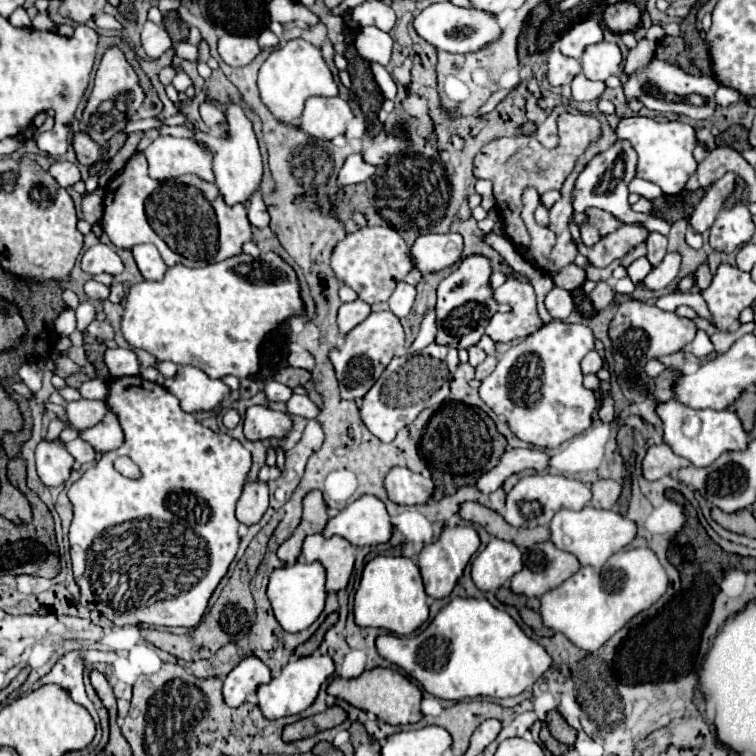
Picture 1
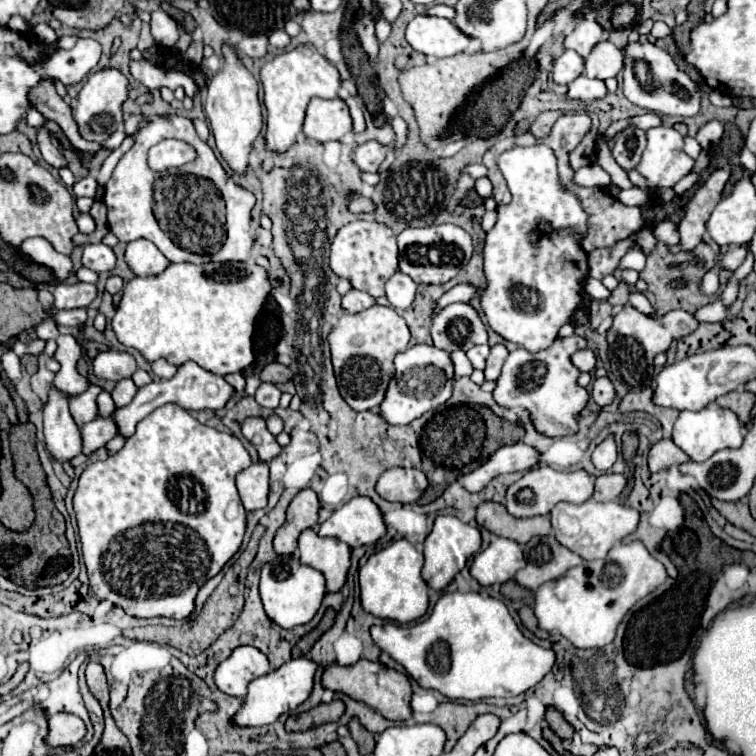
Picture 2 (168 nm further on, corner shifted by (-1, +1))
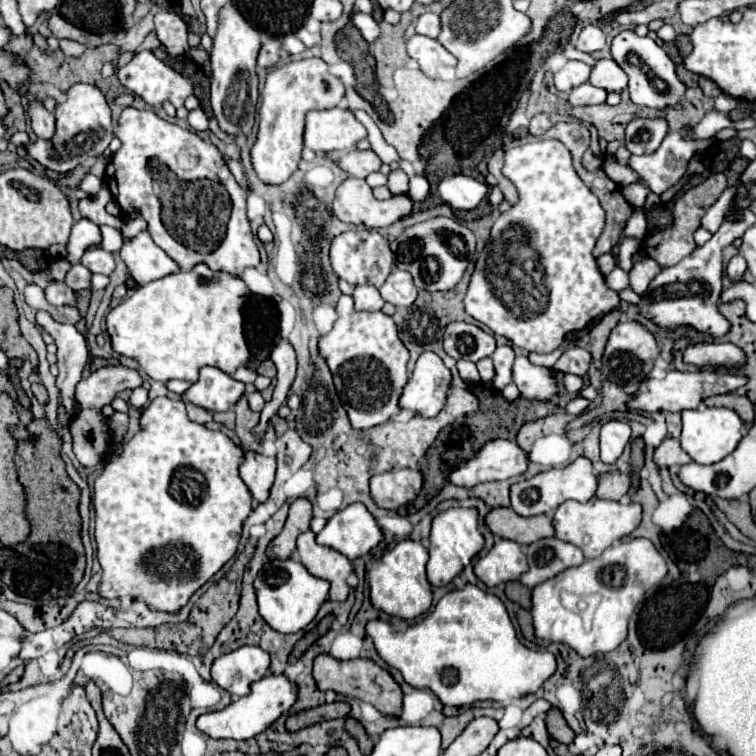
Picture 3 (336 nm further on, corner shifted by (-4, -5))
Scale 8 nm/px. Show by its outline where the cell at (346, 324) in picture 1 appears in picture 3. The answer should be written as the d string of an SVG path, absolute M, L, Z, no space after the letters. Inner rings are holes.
M373 285L355 287L353 299L355 299L355 309L357 311L381 311L381 307L385 305L383 297L379 295L379 291Z

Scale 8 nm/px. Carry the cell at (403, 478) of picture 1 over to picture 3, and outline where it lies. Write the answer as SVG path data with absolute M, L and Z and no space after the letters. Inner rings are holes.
M399 469L375 475L371 479L371 497L383 509L399 509L417 499L423 487L423 475L413 469Z

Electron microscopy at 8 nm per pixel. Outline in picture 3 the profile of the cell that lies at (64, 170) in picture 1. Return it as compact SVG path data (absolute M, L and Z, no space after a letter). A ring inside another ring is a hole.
M31 103L29 105L29 115L31 115L31 127L33 127L33 133L39 137L39 139L53 139L55 135L55 115L45 111L41 103Z

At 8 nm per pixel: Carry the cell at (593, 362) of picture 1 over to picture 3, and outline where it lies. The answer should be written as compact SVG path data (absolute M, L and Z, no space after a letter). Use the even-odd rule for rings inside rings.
M571 347L559 357L555 368L552 367L552 369L585 377L589 371L589 365L591 365L591 353L587 349L581 349L581 347Z

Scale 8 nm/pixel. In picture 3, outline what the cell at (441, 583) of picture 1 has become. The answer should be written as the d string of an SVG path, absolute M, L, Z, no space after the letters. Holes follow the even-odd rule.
M449 509L439 513L433 519L431 529L431 545L429 545L429 563L427 563L427 579L433 587L445 587L451 583L483 549L483 535L477 529L477 511L475 509Z

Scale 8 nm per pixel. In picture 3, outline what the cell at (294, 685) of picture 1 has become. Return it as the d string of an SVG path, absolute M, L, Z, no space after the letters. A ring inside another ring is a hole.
M265 675L261 681L255 681L251 685L249 695L233 701L229 707L221 709L221 711L201 715L197 719L197 727L213 739L237 739L237 741L251 739L259 733L263 733L281 715L289 713L289 709L297 701L297 697L299 697L299 685L297 683L293 683L285 675Z

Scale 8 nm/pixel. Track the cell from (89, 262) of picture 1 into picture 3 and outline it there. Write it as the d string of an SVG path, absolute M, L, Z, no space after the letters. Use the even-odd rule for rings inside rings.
M91 249L85 251L85 255L81 257L81 263L91 271L91 273L103 273L109 275L115 269L115 259L109 251L105 249Z

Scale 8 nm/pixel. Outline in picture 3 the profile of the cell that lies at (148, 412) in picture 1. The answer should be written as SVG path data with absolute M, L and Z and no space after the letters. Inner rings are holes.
M157 397L157 399L153 399L143 411L141 411L141 419L139 419L139 431L133 435L133 439L129 439L129 441L125 441L123 443L123 453L121 453L121 457L117 459L117 461L113 461L113 463L107 463L105 465L105 469L103 469L103 473L95 479L95 483L93 483L93 509L95 509L95 541L97 541L97 559L99 559L99 565L101 565L101 569L103 569L103 575L101 575L101 583L99 583L99 595L103 597L103 599L121 599L121 597L131 597L131 599L143 599L145 603L147 603L147 607L151 609L151 611L163 611L163 613L177 613L181 607L185 607L187 605L187 601L191 599L191 595L199 589L199 587L203 587L235 553L237 553L237 547L239 547L239 539L241 539L241 533L243 533L243 523L245 523L245 519L249 517L249 513L251 513L251 493L249 493L249 489L245 487L245 483L241 481L241 477L239 477L239 465L243 463L243 459L245 459L245 453L243 453L243 449L239 447L239 445L235 445L227 435L223 435L221 431L213 431L213 429L207 429L207 427L203 427L203 425L199 425L199 423L193 423L189 417L187 417L187 413L185 413L185 403L183 401L173 401L173 399L169 399L169 397Z

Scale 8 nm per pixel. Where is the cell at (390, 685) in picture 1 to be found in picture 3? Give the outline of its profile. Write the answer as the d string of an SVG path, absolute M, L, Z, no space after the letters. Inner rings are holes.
M319 655L313 665L313 677L321 691L335 691L339 695L355 697L365 703L371 703L379 713L389 717L399 717L403 707L403 691L399 683L389 675L389 671L381 669L369 659L353 659L353 661L337 661L331 655Z

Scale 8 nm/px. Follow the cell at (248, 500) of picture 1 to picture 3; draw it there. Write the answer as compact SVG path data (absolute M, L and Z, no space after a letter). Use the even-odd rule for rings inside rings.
M245 453L245 461L239 467L239 477L251 491L257 503L269 499L269 489L275 477L275 457L265 457L257 453Z

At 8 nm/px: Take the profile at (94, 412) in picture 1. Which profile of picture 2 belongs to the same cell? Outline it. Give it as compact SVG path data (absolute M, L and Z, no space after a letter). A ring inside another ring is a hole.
M102 391L102 393L98 395L98 411L100 411L102 417L108 417L108 415L112 415L112 413L116 411L114 401L112 401L112 397L110 397L108 391Z

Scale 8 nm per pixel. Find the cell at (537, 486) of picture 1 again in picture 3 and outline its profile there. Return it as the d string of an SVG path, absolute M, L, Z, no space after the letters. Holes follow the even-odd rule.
M585 457L575 459L571 465L563 469L551 469L545 473L539 473L531 479L519 481L511 487L511 509L521 517L535 517L535 515L547 515L553 517L555 509L565 503L567 499L587 503L597 491L597 477L593 473L591 461Z

